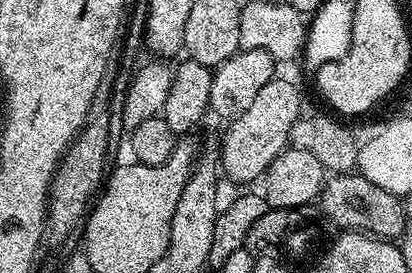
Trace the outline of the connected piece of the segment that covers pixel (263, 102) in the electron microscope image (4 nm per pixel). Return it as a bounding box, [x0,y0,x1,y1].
[219,77,303,183]

